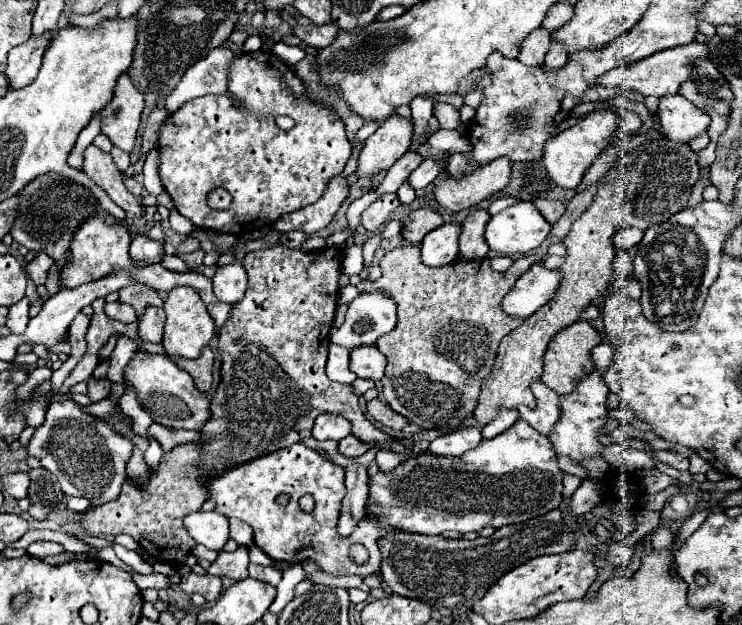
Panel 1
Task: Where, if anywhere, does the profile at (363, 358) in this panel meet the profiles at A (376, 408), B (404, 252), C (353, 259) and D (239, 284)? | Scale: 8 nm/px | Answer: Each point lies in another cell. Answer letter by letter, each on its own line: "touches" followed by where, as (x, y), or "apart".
A: apart
B: touches (386, 362)
C: apart
D: apart

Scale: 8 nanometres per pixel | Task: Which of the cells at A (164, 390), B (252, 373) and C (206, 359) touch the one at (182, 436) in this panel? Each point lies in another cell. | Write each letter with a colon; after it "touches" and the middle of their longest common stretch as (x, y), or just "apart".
A: touches (175, 429)
B: touches (185, 443)
C: apart

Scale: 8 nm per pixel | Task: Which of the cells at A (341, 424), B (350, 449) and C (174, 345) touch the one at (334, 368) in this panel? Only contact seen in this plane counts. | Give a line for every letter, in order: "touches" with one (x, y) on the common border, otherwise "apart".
A: apart
B: apart
C: apart

